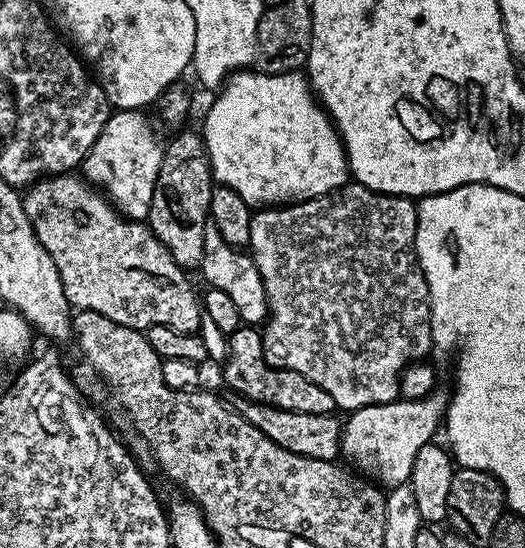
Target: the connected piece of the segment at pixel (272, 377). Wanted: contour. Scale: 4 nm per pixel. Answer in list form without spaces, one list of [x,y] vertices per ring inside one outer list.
[[[243,324],[238,327],[236,333],[229,335],[226,361],[221,370],[227,384],[235,390],[235,395],[249,398],[252,402],[275,406],[288,412],[335,413],[336,407],[332,396],[328,396],[324,388],[312,384],[312,380],[296,372],[280,370],[277,366],[267,364],[262,347],[262,335],[253,325]]]

